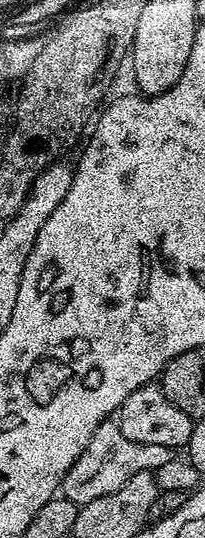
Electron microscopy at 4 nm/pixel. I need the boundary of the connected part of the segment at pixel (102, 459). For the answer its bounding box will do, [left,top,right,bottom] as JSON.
[62,419,174,505]

